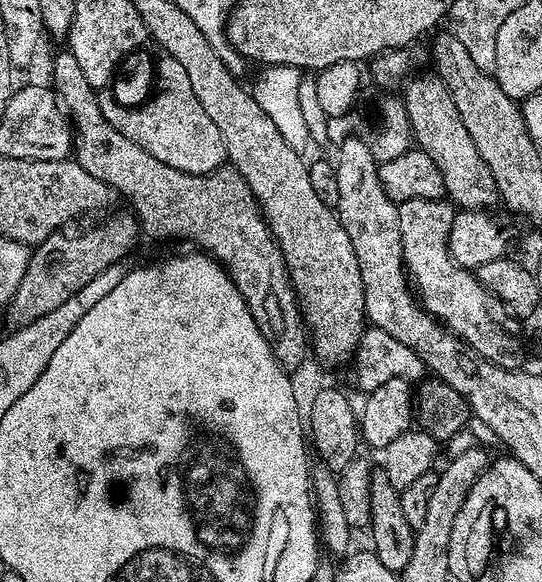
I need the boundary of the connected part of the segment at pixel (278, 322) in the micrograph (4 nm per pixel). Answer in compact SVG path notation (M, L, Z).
M62 51L55 57L51 65L53 89L58 94L63 108L73 126L74 146L73 157L79 162L93 179L113 187L120 198L128 197L144 234L152 233L155 237L176 237L179 241L196 241L200 250L214 257L233 279L237 291L245 299L249 307L249 315L257 323L261 335L269 343L277 363L282 369L294 371L303 365L303 360L309 357L309 334L303 323L303 313L295 296L295 288L291 286L291 272L287 269L285 259L281 255L281 247L267 226L263 211L259 208L253 191L249 191L249 183L233 167L215 169L212 173L193 175L185 171L177 171L177 167L169 167L169 163L161 163L161 159L153 159L145 147L137 147L133 139L125 139L117 127L105 119L99 106L97 91L85 79L77 59L69 51Z

